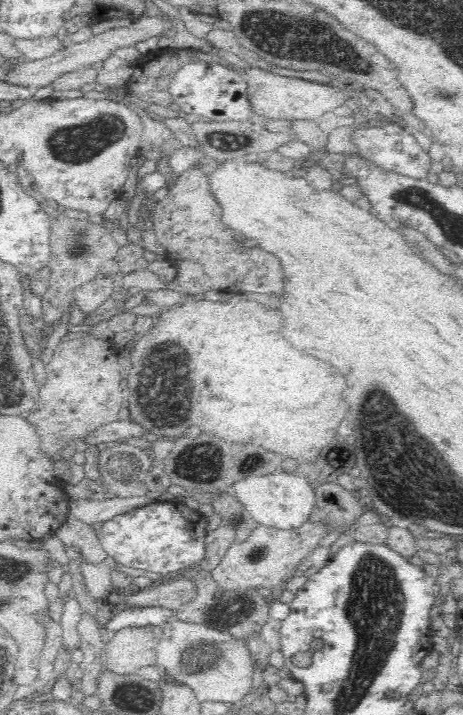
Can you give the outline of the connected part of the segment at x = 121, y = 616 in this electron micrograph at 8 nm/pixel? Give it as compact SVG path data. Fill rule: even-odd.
M128 606L108 620L105 626L105 632L106 634L117 632L118 628L124 628L125 626L163 626L166 622L171 620L172 615L173 612L163 606Z

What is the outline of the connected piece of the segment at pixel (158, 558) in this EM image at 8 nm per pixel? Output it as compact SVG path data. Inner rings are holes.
M182 500L150 502L96 526L98 540L108 556L147 572L174 572L205 557L206 520Z

